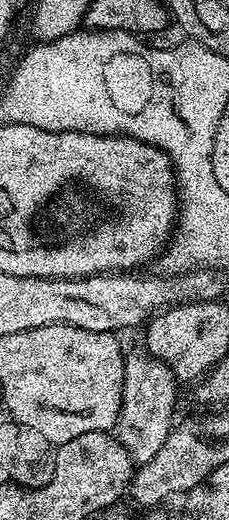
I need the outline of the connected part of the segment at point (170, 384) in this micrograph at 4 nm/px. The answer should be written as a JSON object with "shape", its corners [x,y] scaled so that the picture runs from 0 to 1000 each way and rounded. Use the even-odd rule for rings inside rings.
{"shape":[[[633,671],[563,677],[541,702],[541,748],[533,785],[515,804],[507,840],[559,863],[590,892],[638,892],[681,877],[729,848],[734,837],[769,815],[760,788],[777,783],[777,744],[786,731],[716,694]]]}

